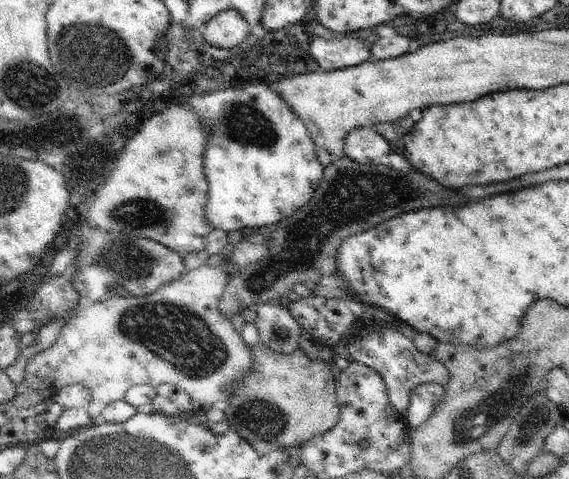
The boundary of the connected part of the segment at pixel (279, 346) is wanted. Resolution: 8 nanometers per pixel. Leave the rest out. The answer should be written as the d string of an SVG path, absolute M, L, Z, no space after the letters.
M263 302L256 309L254 325L260 336L259 342L280 355L290 355L297 351L301 329L286 303Z

